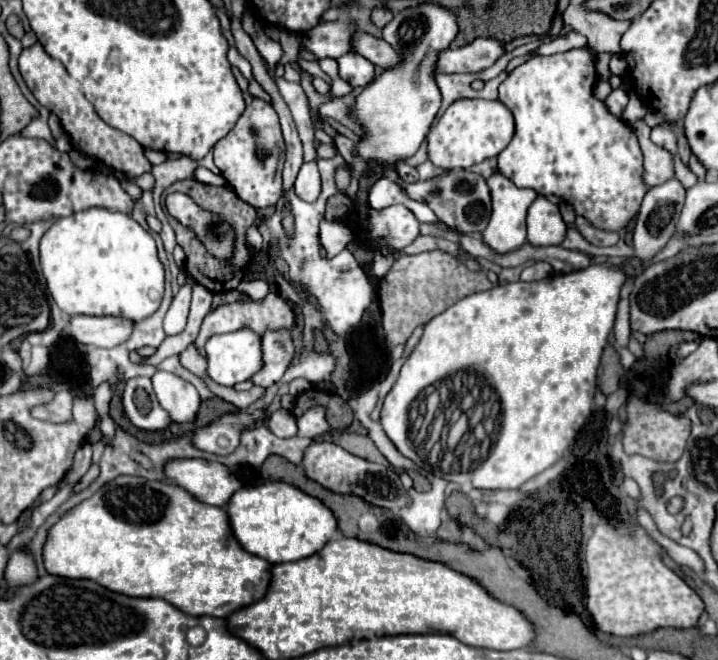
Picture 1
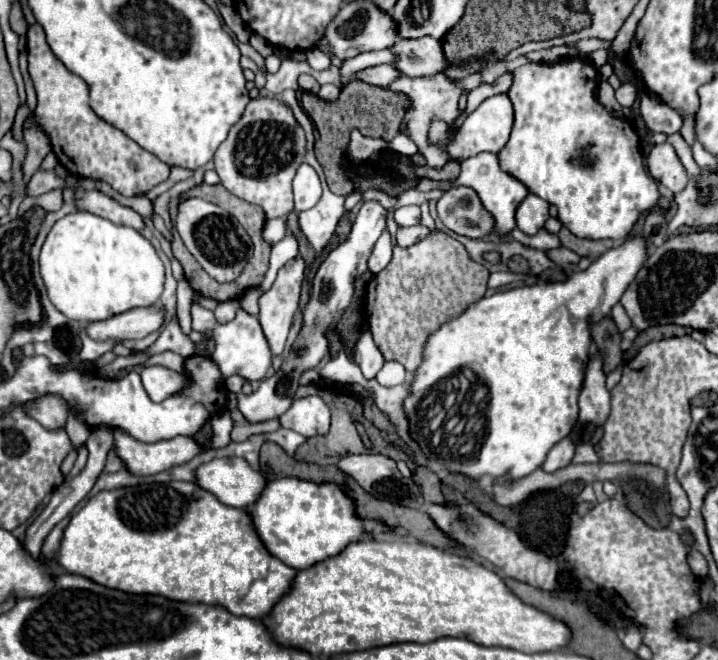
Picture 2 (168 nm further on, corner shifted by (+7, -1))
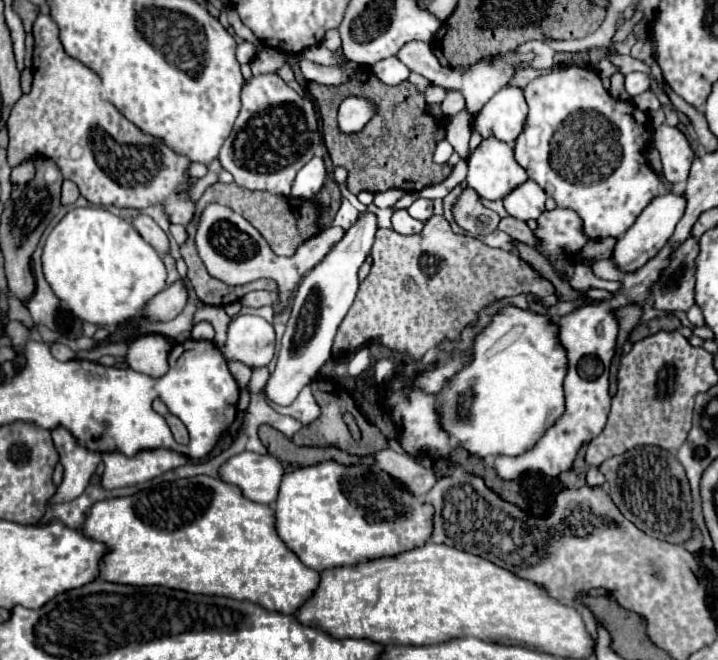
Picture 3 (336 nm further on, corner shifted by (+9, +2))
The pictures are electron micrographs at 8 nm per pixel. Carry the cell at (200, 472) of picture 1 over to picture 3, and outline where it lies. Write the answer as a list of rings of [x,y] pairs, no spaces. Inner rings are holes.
[[[250,451],[230,457],[218,469],[218,477],[224,483],[240,487],[246,499],[264,505],[272,505],[276,501],[282,475],[284,467],[276,457]]]

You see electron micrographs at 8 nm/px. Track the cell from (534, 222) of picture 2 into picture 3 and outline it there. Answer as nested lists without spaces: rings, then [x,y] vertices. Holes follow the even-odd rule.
[[[526,181],[516,187],[502,203],[512,217],[520,221],[530,221],[538,219],[544,213],[544,201],[546,193],[534,181]]]

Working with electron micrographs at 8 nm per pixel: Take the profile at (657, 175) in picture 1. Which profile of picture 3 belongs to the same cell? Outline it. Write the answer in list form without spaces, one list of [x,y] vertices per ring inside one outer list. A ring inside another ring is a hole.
[[[660,125],[652,133],[652,143],[662,159],[662,173],[668,183],[676,185],[686,181],[694,153],[686,141],[686,137],[676,127]]]

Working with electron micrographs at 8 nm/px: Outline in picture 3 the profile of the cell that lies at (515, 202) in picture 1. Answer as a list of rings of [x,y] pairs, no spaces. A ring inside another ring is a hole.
[[[494,137],[484,139],[478,145],[478,149],[472,153],[470,161],[468,161],[466,183],[468,183],[468,187],[476,189],[476,193],[482,199],[488,199],[488,201],[502,201],[506,195],[510,195],[526,179],[528,179],[526,171],[514,159],[514,147],[508,145],[508,143],[502,143],[502,141],[494,139]]]

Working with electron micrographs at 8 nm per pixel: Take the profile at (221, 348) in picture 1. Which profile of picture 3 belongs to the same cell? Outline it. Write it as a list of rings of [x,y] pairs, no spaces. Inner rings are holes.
[[[238,315],[228,325],[228,339],[220,347],[226,361],[240,361],[252,369],[266,367],[274,357],[274,329],[268,321],[254,315]]]

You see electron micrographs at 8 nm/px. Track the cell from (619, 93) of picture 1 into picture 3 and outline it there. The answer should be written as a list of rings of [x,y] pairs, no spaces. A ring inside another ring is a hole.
[[[628,73],[624,87],[626,87],[626,93],[630,95],[630,99],[634,99],[636,95],[650,89],[650,79],[646,73]]]

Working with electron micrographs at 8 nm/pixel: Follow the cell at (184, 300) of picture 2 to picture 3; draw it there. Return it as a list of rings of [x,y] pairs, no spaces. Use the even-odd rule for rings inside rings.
[[[204,305],[202,309],[198,309],[194,313],[194,325],[200,323],[200,321],[208,321],[214,327],[214,331],[216,331],[214,343],[218,347],[222,347],[224,341],[226,341],[226,327],[228,327],[230,319],[232,317],[224,311],[224,307],[214,307],[214,305]]]

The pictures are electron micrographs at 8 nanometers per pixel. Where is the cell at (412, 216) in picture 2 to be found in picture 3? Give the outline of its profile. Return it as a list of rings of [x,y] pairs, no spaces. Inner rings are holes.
[[[416,199],[410,207],[408,213],[418,219],[418,221],[426,221],[432,217],[432,201],[430,199]]]

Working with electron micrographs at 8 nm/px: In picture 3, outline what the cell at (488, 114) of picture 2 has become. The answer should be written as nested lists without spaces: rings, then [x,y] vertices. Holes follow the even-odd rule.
[[[506,87],[500,89],[474,117],[472,131],[478,131],[482,139],[496,137],[508,145],[514,145],[516,137],[524,127],[528,105],[522,89]]]

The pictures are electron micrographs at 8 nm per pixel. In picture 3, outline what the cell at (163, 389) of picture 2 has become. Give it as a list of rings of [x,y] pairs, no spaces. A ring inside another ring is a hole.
[[[144,335],[130,343],[126,361],[128,361],[130,369],[158,379],[158,377],[166,375],[166,369],[170,367],[168,365],[170,349],[172,349],[172,345],[166,337]]]

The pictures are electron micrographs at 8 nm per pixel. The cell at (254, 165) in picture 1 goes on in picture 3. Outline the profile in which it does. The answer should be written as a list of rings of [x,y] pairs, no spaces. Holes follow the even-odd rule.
[[[268,73],[246,81],[240,115],[220,149],[218,161],[232,173],[238,187],[288,197],[296,173],[314,157],[318,145],[320,131],[312,101],[300,97],[278,75]]]

